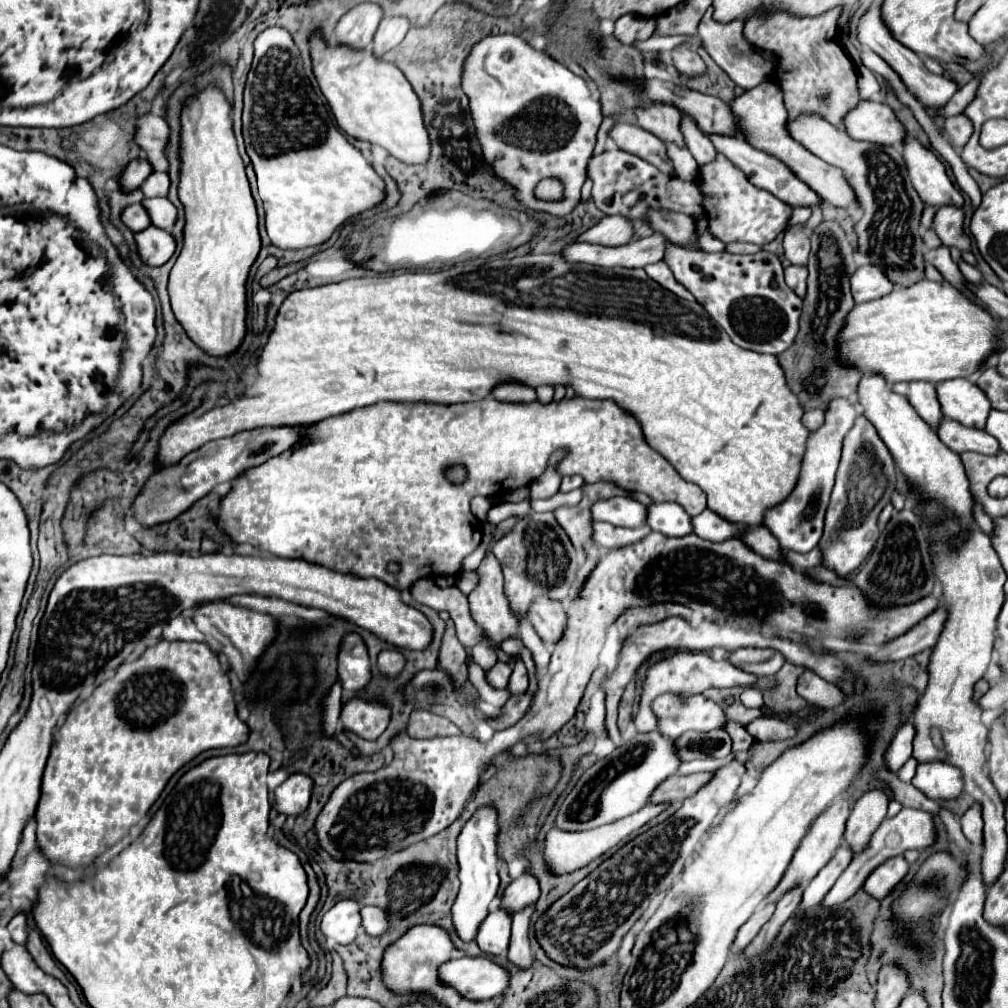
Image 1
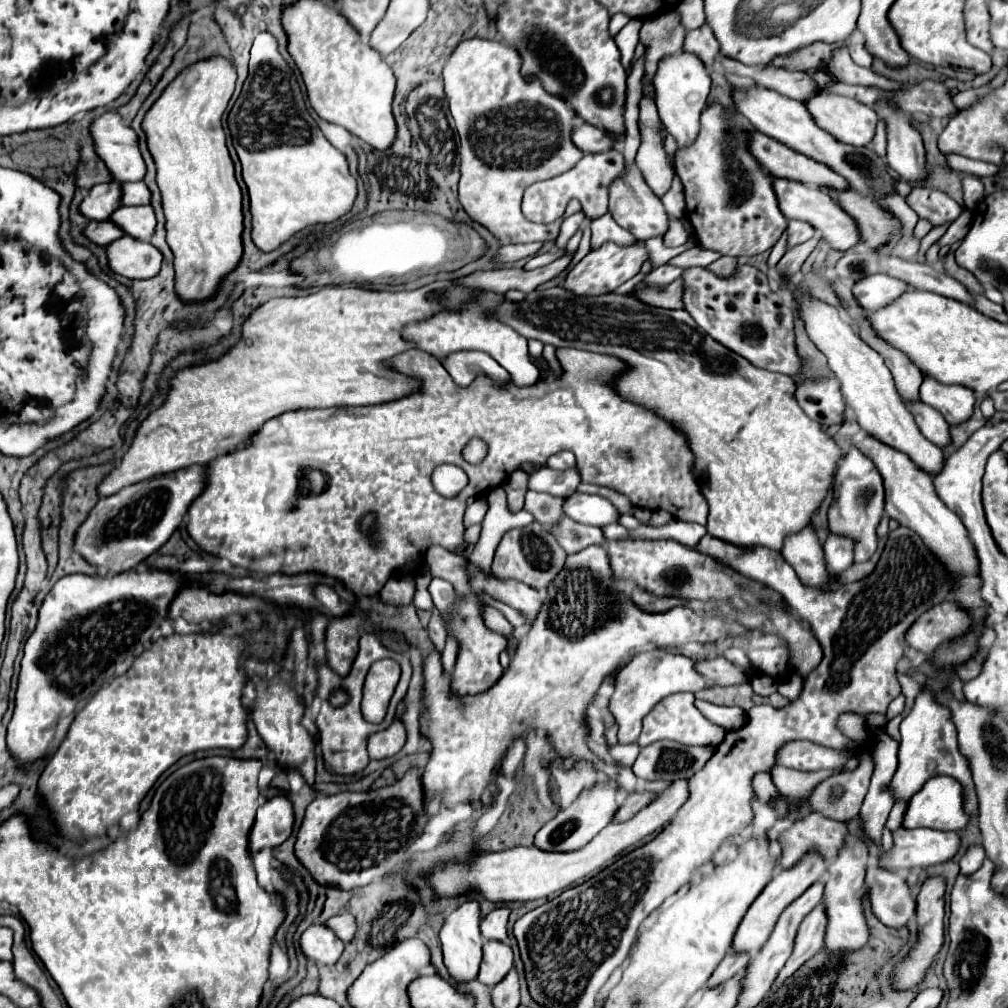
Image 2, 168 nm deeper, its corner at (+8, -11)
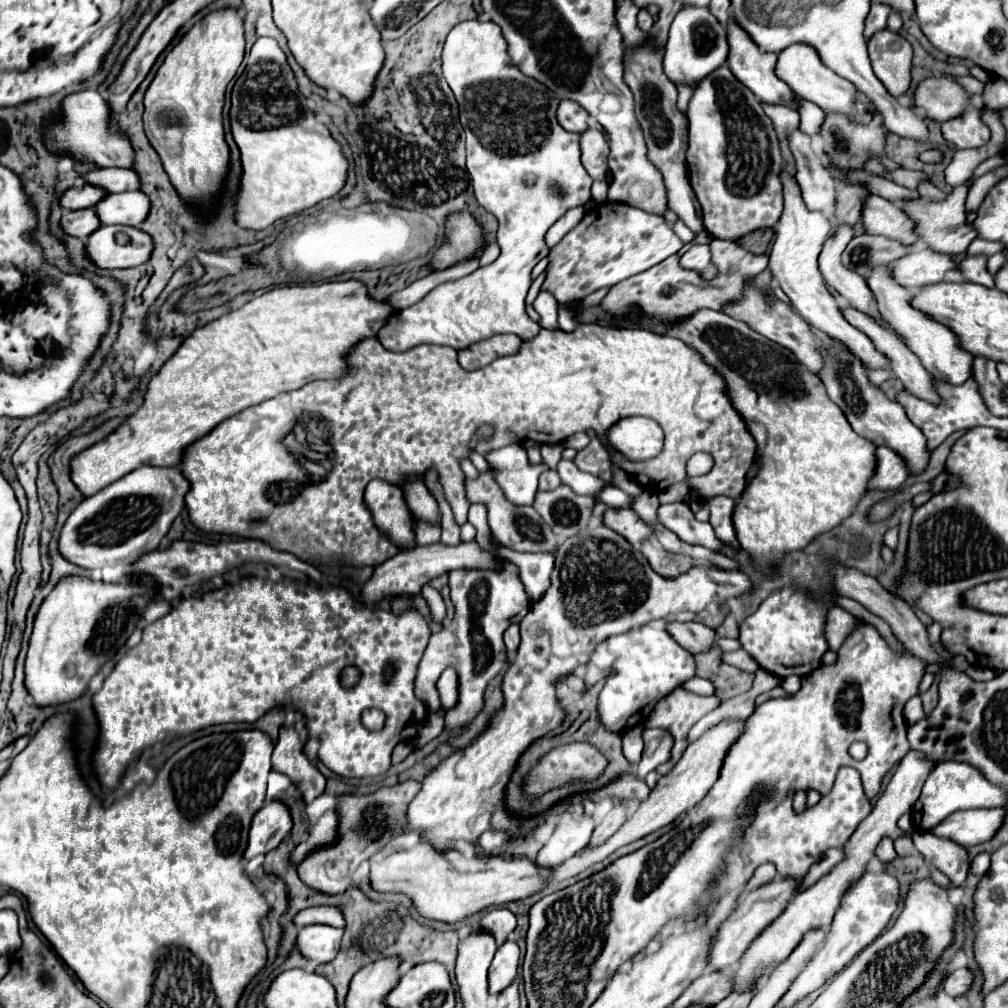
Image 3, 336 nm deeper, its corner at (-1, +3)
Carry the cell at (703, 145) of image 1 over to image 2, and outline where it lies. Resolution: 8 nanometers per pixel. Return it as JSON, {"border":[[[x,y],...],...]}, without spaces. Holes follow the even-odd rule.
{"border":[[[685,50],[667,54],[659,62],[659,70],[653,76],[653,86],[655,86],[655,102],[659,108],[659,116],[661,122],[667,126],[667,132],[677,140],[679,148],[695,142],[699,134],[699,116],[707,104],[707,96],[711,88],[711,76],[705,64],[701,62],[701,58]]]}

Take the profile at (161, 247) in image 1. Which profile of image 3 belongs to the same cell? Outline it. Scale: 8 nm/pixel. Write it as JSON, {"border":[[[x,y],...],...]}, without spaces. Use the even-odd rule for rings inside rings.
{"border":[[[100,226],[98,232],[88,238],[86,250],[90,260],[100,268],[134,268],[148,262],[154,250],[152,236],[128,226],[122,230],[130,236],[130,244],[118,246],[114,242],[116,228],[118,226]]]}

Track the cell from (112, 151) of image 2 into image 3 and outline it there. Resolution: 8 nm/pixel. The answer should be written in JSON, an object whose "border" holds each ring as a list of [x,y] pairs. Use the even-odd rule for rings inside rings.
{"border":[[[94,88],[64,98],[64,120],[60,120],[60,124],[48,124],[48,148],[58,154],[74,154],[74,158],[94,162],[100,168],[132,168],[136,162],[136,150],[130,136],[114,128],[112,110]]]}

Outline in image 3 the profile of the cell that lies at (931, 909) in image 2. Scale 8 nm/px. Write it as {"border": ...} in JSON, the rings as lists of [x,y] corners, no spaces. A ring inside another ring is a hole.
{"border":[[[914,832],[912,842],[926,858],[926,862],[932,862],[942,874],[948,876],[954,888],[966,880],[970,864],[968,864],[968,854],[962,846],[950,840],[932,836],[930,832]]]}

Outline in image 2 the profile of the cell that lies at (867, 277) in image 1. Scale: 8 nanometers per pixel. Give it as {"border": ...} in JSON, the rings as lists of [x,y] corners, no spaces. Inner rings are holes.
{"border":[[[873,274],[859,280],[853,286],[853,296],[867,312],[875,312],[881,306],[889,306],[895,298],[899,298],[907,290],[909,284],[905,284],[899,278],[891,278],[887,274]]]}

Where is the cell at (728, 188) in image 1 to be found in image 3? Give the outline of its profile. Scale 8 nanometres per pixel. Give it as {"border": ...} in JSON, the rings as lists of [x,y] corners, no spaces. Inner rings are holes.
{"border":[[[728,66],[718,68],[694,88],[688,106],[686,162],[690,186],[698,196],[702,222],[710,236],[736,242],[756,230],[774,230],[784,210],[784,160],[778,138],[762,104],[732,76]]]}

